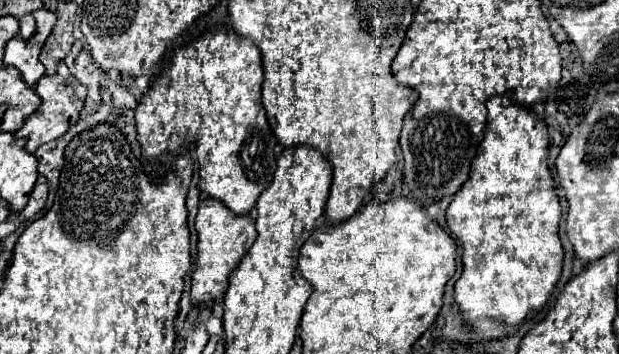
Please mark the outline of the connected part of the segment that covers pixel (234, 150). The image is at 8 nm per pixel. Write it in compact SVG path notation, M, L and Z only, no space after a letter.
M213 28L189 46L179 48L171 66L153 80L149 94L135 110L143 158L159 168L161 154L179 154L185 144L195 144L201 166L199 190L223 202L235 214L249 214L261 192L273 182L277 158L283 152L265 118L261 84L259 48L227 28Z

